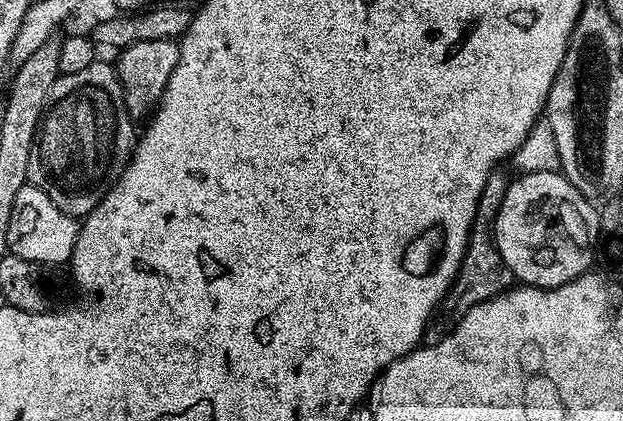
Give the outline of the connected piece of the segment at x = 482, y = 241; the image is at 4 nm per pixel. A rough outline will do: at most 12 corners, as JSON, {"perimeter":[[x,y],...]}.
{"perimeter":[[487,175],[443,309],[454,315],[514,284],[491,228],[511,180]]}

